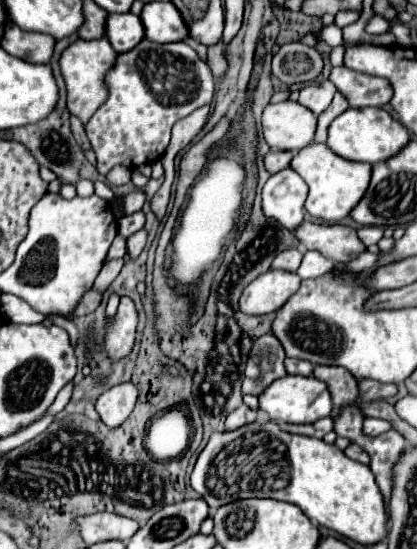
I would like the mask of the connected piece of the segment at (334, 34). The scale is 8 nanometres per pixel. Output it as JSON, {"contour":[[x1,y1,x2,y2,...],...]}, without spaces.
{"contour":[[335,23,325,26,320,35,320,38,322,41,327,43,331,47,335,47,342,44,345,48,348,48,356,44,364,43,357,42,348,44,348,42,345,42,343,39,342,29,339,28]]}

